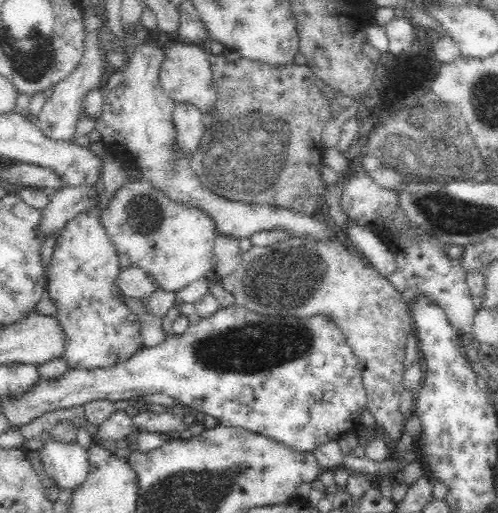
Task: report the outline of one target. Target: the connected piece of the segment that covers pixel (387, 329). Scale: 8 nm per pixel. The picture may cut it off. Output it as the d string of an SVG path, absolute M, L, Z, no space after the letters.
M288 236L271 246L253 245L243 252L239 266L219 283L235 299L234 305L264 316L309 318L329 316L343 330L359 360L367 389L367 410L385 429L389 445L395 445L406 431L407 416L399 412L403 361L410 319L408 303L388 278L365 266L363 260L339 241L317 242Z

